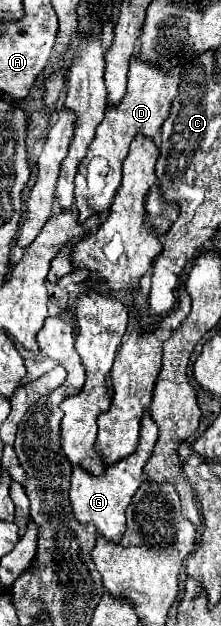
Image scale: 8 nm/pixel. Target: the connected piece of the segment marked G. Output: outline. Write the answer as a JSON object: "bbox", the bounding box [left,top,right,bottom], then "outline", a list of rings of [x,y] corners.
{"bbox":[70,414,158,542],"outline":[[[146,414],[144,422],[142,422],[142,436],[140,436],[140,446],[136,448],[134,454],[130,454],[128,458],[112,464],[106,468],[102,478],[92,478],[90,474],[84,474],[84,470],[74,470],[72,472],[72,480],[70,480],[70,506],[74,512],[74,518],[88,526],[96,526],[96,532],[106,538],[108,542],[118,542],[126,530],[126,518],[124,512],[132,500],[132,496],[136,494],[138,486],[142,484],[142,470],[144,464],[150,460],[154,444],[158,438],[158,430],[156,424],[152,422],[150,414]]]}

